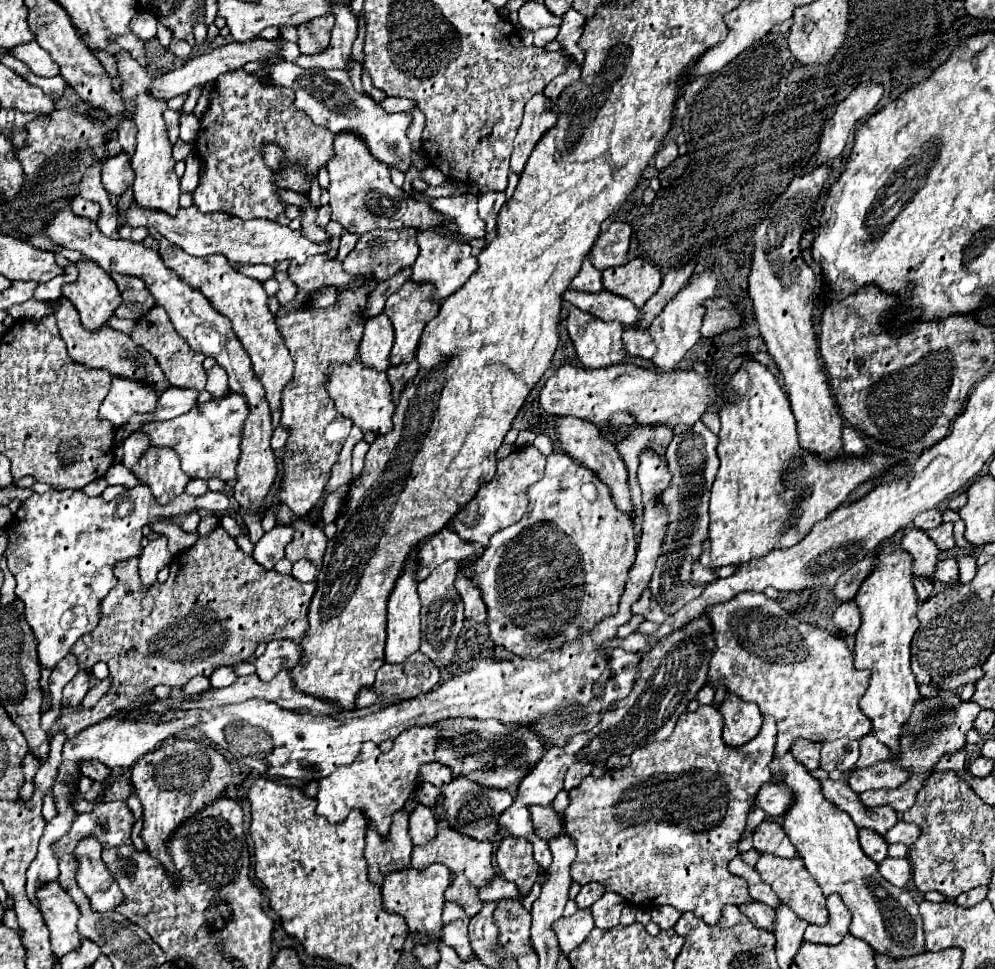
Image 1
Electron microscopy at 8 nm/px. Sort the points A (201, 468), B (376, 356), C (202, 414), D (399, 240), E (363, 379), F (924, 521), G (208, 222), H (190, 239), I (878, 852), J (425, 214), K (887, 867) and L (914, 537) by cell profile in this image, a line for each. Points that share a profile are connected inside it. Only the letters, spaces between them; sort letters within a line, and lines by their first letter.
A C
B
D
E
F
G H
I
J
K
L

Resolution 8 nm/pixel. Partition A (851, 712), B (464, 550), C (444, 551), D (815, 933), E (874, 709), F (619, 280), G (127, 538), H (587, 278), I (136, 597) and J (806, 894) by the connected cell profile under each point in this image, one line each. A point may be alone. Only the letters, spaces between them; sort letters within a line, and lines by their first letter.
A
B C
D
E
F
G
H
I
J

